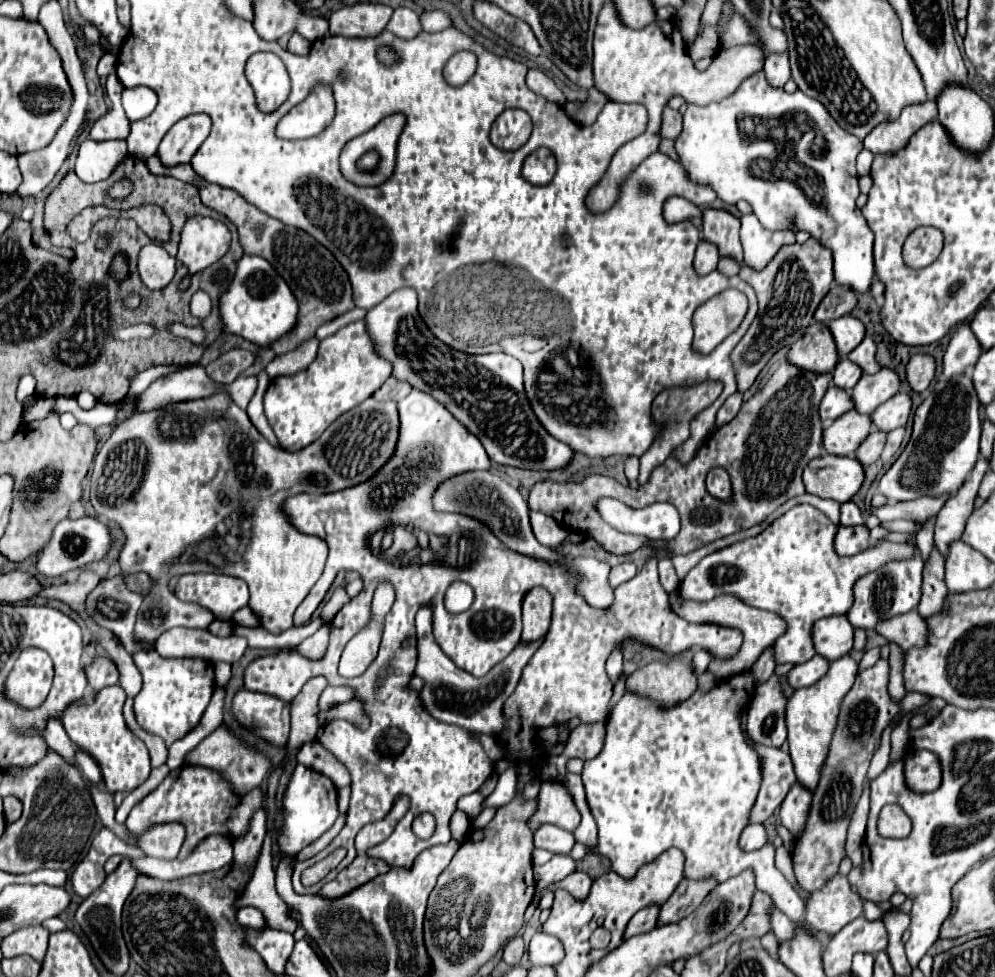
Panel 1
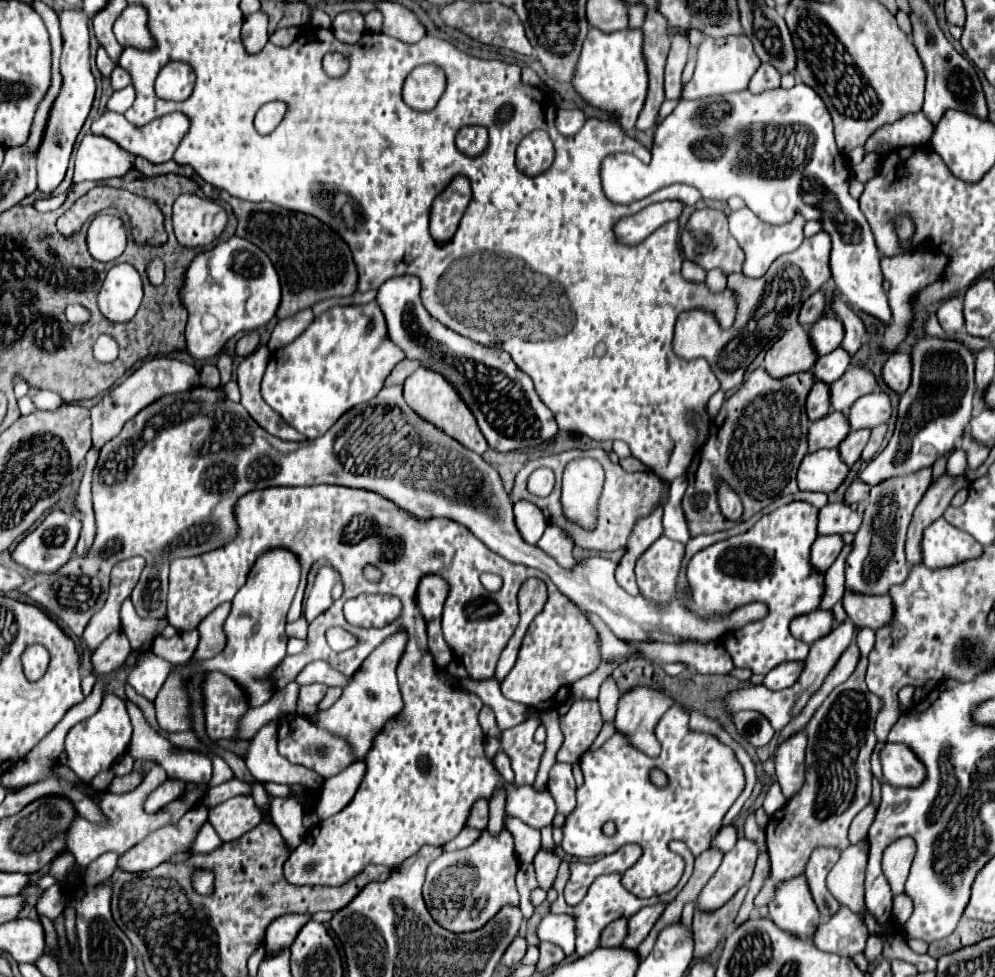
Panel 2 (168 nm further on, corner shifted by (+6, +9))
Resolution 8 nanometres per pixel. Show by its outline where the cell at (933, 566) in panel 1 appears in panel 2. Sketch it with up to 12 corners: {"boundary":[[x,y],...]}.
{"boundary":[[943,475],[913,513],[907,563],[921,565],[923,531],[943,517],[967,479]]}

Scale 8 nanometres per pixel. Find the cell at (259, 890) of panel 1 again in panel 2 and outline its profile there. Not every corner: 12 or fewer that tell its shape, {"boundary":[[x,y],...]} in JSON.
{"boundary":[[305,915],[275,919],[265,933],[267,953],[289,947]]}

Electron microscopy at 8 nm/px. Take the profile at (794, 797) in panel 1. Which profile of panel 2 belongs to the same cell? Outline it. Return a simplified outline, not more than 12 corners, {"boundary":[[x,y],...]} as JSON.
{"boundary":[[805,733],[775,751],[777,783],[791,799],[805,783]]}

